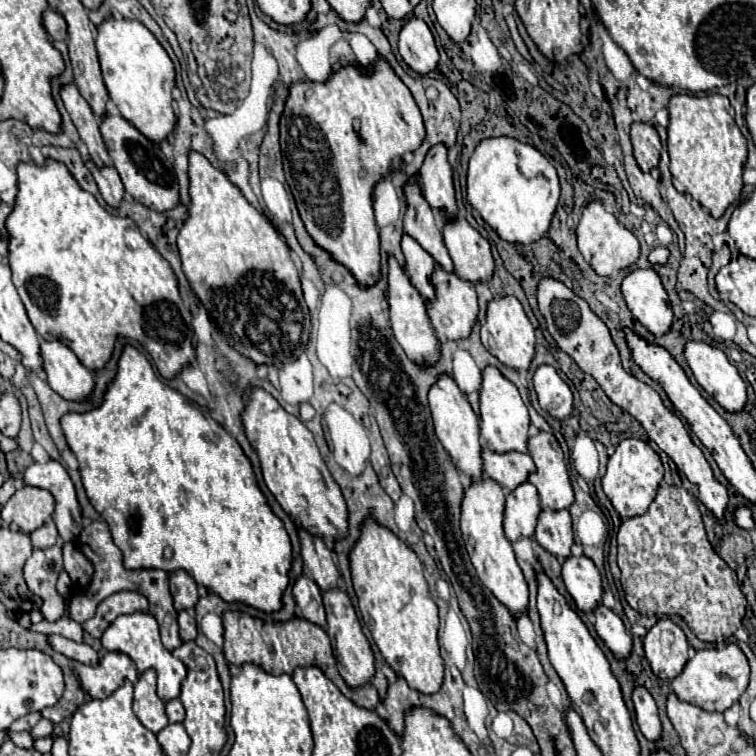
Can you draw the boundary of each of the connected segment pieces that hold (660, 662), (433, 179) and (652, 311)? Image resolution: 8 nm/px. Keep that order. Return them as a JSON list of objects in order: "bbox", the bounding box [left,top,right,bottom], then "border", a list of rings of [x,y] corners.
[{"bbox":[643,619,689,681],"border":[[[659,619],[647,631],[643,649],[653,673],[661,681],[675,679],[689,659],[689,643],[685,633],[671,619]]]},{"bbox":[419,143,457,215],"border":[[[435,143],[419,171],[421,189],[427,203],[435,209],[445,209],[447,215],[457,215],[455,205],[455,191],[453,191],[453,177],[451,177],[451,163],[447,157],[447,145]]]},{"bbox":[621,269,673,335],"border":[[[633,269],[623,279],[621,291],[631,315],[653,335],[663,335],[669,331],[673,311],[655,269]]]}]

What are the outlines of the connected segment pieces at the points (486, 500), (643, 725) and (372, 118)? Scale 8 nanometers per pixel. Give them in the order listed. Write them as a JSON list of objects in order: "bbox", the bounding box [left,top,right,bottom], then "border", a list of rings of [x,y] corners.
[{"bbox":[461,477,529,615],"border":[[[489,477],[471,481],[461,501],[461,533],[463,533],[469,559],[477,569],[477,575],[483,581],[483,585],[501,603],[505,603],[513,615],[517,615],[519,611],[525,611],[529,593],[527,593],[527,583],[523,579],[523,573],[515,561],[511,543],[503,533],[503,505],[505,505],[505,491],[497,481],[491,481]]]},{"bbox":[633,687,661,741],"border":[[[635,687],[633,689],[633,707],[635,707],[635,719],[641,729],[641,733],[655,741],[661,737],[661,721],[657,717],[657,705],[651,697],[651,693],[645,687]]]},{"bbox":[281,57,425,285],"border":[[[377,57],[371,67],[345,65],[331,73],[323,83],[301,81],[289,87],[285,111],[281,115],[281,151],[285,179],[297,199],[297,209],[307,233],[317,245],[327,249],[339,263],[343,263],[361,285],[373,285],[379,277],[379,235],[375,229],[371,191],[377,179],[389,175],[389,163],[395,155],[415,151],[425,127],[419,107],[403,81],[395,75],[391,65]]]}]

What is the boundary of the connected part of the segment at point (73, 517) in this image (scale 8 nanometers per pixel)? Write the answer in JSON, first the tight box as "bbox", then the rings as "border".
{"bbox":[23,459,83,541],"border":[[[53,459],[49,463],[33,463],[23,473],[23,483],[51,491],[55,497],[53,521],[59,529],[61,541],[75,541],[79,529],[83,529],[83,509],[77,501],[73,481],[69,479],[65,467]]]}

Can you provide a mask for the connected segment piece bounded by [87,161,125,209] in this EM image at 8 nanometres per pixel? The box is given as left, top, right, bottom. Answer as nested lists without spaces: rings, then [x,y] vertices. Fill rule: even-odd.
[[[87,161],[89,169],[93,171],[93,177],[97,181],[97,187],[105,199],[105,203],[113,209],[117,209],[125,197],[125,189],[123,189],[123,181],[119,181],[119,173],[115,173],[113,167],[105,167],[105,169],[97,169],[91,161]]]

